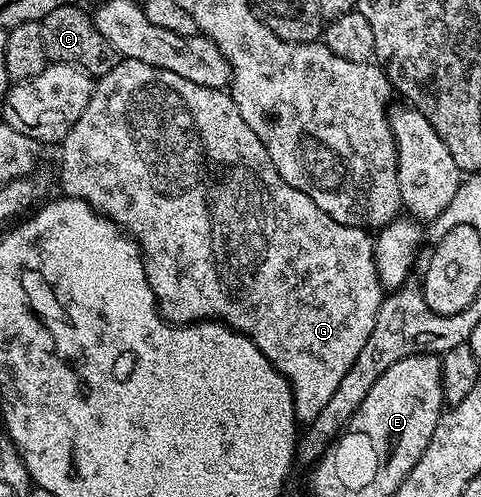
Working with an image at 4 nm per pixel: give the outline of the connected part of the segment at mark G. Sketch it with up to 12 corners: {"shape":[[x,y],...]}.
{"shape":[[120,59],[62,195],[171,324],[248,336],[311,424],[373,334],[375,236],[230,91]]}

